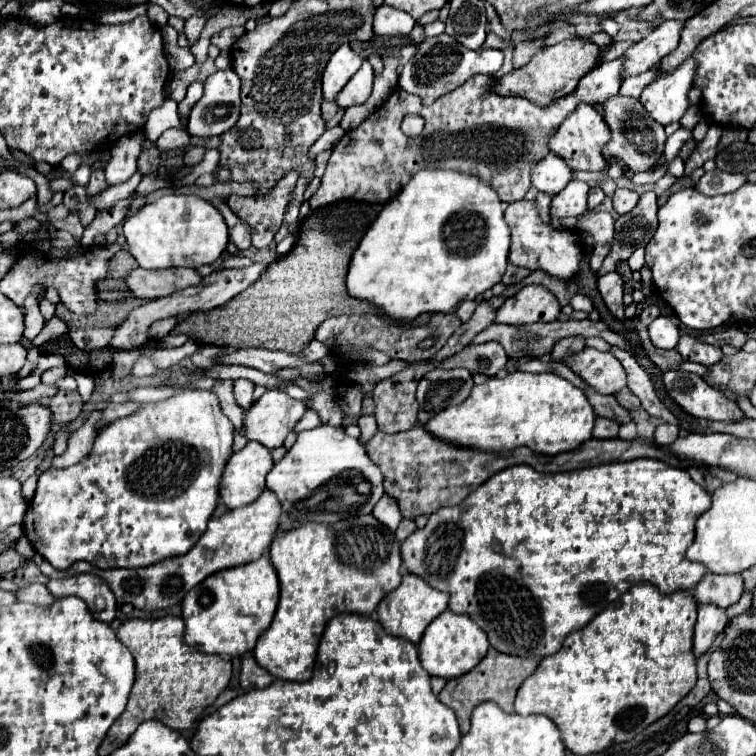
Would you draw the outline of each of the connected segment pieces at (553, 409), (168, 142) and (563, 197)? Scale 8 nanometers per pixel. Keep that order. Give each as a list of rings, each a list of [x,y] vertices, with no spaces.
[[[512,372],[506,378],[490,378],[486,384],[472,388],[470,396],[456,406],[448,406],[430,418],[424,428],[434,436],[458,448],[482,452],[514,450],[528,446],[546,456],[570,452],[592,438],[596,414],[584,392],[552,372],[530,374]]]
[[[166,130],[162,136],[160,136],[160,142],[158,142],[158,148],[160,151],[170,151],[174,148],[184,148],[190,142],[191,136],[186,130]]]
[[[570,180],[570,184],[552,198],[550,216],[552,218],[582,216],[588,210],[586,198],[588,198],[588,184],[580,180]]]

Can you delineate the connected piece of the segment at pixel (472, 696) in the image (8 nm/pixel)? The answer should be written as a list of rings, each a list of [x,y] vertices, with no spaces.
[[[494,648],[488,650],[488,656],[484,656],[484,660],[468,674],[456,678],[456,680],[448,680],[446,686],[442,688],[442,692],[438,694],[440,702],[446,704],[448,708],[452,708],[458,716],[458,724],[460,724],[460,732],[468,732],[470,728],[470,714],[472,710],[482,704],[482,702],[496,702],[504,712],[514,712],[514,696],[518,692],[518,688],[522,686],[522,682],[538,668],[538,658],[518,658],[518,656],[508,656],[502,652],[496,652]]]

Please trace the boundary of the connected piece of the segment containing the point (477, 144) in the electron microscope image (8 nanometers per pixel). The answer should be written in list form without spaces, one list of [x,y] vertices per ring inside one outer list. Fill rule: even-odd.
[[[622,58],[602,62],[578,82],[574,92],[542,108],[526,98],[498,96],[492,90],[492,76],[472,76],[472,80],[430,106],[424,106],[418,96],[398,88],[372,116],[368,116],[358,128],[348,130],[334,146],[322,184],[310,198],[310,208],[320,208],[344,198],[386,204],[404,188],[416,170],[424,168],[468,172],[492,186],[502,202],[524,200],[532,186],[530,172],[534,164],[550,152],[548,138],[558,132],[560,124],[576,110],[578,104],[596,106],[616,96],[622,82],[620,72]],[[412,112],[426,120],[422,134],[414,138],[400,130],[402,118]]]

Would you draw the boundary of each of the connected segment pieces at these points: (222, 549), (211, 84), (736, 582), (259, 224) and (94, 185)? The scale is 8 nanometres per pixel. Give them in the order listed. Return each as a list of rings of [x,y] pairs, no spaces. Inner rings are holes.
[[[268,490],[262,492],[254,504],[228,510],[220,518],[212,518],[208,522],[206,532],[200,536],[196,546],[176,558],[166,558],[154,566],[148,568],[136,568],[136,570],[126,570],[126,568],[116,568],[102,572],[104,580],[108,580],[108,586],[112,588],[116,602],[118,604],[132,604],[138,610],[162,610],[170,608],[174,604],[180,604],[182,598],[204,578],[226,570],[234,568],[240,564],[248,564],[256,558],[260,558],[266,548],[270,546],[276,530],[278,530],[278,516],[280,516],[280,502],[276,496]],[[146,582],[146,584],[144,584]]]
[[[234,70],[214,72],[204,82],[204,94],[192,108],[188,132],[198,138],[220,136],[240,116],[240,80]]]
[[[706,574],[702,582],[694,588],[692,596],[694,600],[702,604],[716,604],[718,608],[728,608],[736,604],[742,596],[742,576],[732,574],[732,576],[718,576],[718,574]]]
[[[296,170],[288,172],[264,198],[242,198],[236,194],[228,198],[230,210],[252,228],[254,248],[266,248],[274,242],[274,234],[282,226],[289,195],[298,178]]]
[[[102,168],[94,170],[94,172],[92,172],[92,178],[90,178],[88,186],[86,186],[86,194],[88,194],[90,198],[94,198],[94,196],[102,194],[102,192],[104,192],[106,188],[108,188],[108,182],[106,182],[106,176],[104,176],[104,170],[102,170]]]

